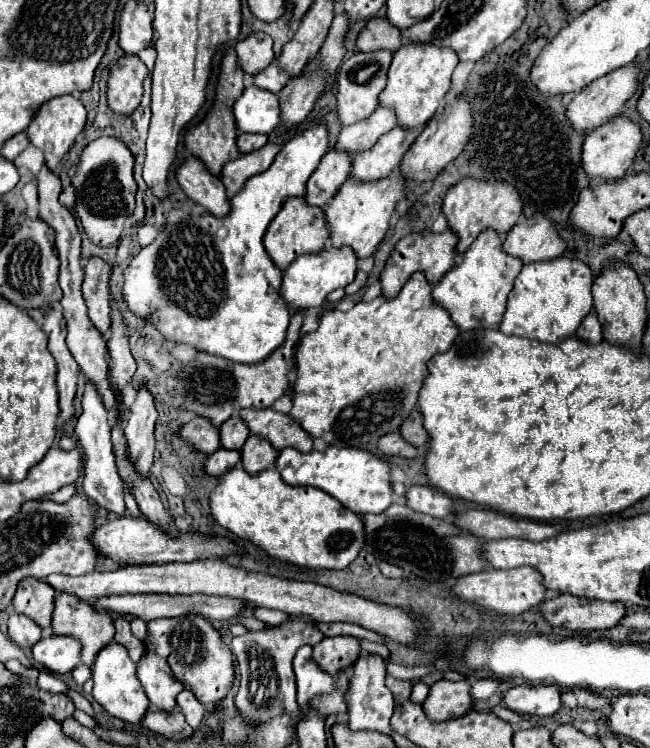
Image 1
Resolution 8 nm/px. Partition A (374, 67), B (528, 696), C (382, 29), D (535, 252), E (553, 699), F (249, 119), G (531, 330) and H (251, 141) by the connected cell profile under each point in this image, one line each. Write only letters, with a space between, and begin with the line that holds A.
A
B E
C
D
F
G
H

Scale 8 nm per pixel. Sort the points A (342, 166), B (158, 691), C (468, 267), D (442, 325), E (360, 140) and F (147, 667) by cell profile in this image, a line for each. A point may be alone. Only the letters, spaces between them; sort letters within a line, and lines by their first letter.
A
B F
C
D
E

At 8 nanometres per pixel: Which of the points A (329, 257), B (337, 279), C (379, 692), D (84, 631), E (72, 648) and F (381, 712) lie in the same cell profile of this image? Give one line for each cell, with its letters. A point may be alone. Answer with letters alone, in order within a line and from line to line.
A B
C F
D
E

